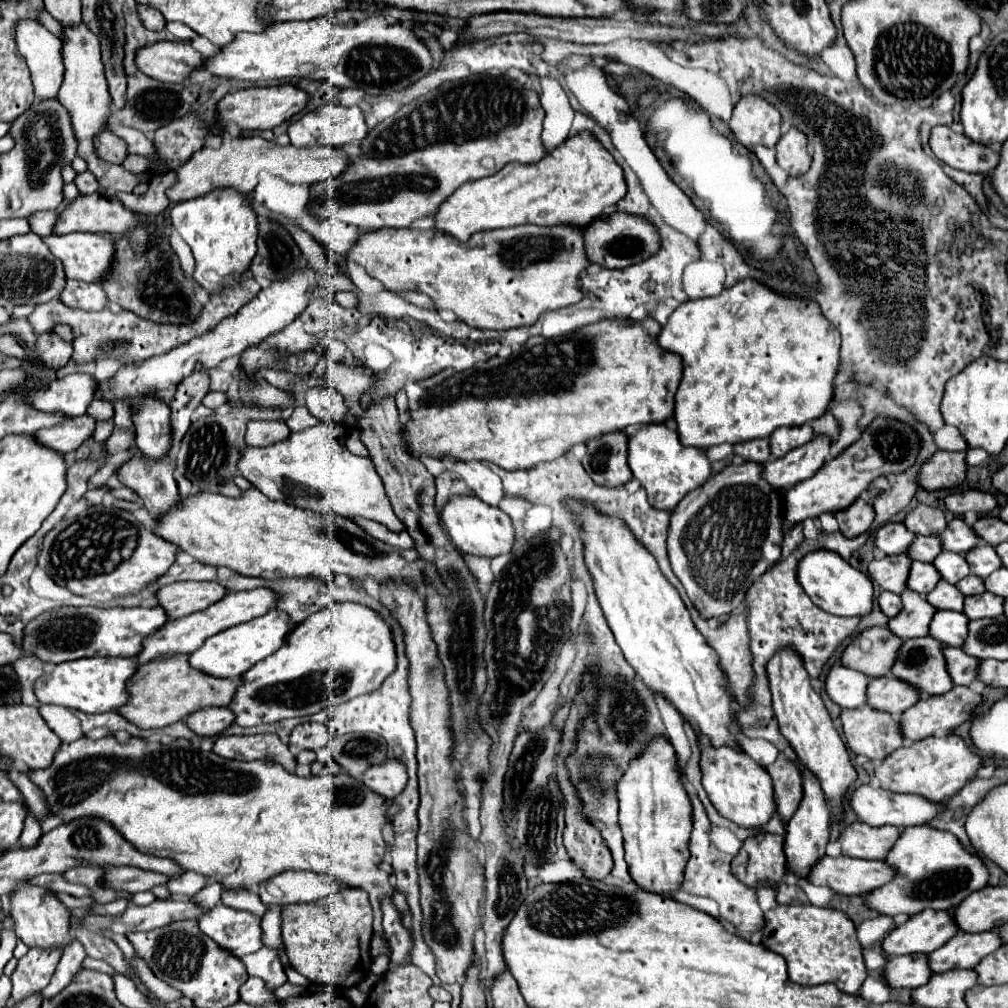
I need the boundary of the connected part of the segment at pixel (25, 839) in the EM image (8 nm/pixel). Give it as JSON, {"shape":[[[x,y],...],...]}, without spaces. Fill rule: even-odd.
{"shape":[[[29,812],[27,820],[25,820],[23,834],[21,834],[21,838],[19,838],[21,846],[25,846],[25,848],[29,848],[29,846],[37,846],[41,834],[43,834],[43,832],[41,832],[41,824],[39,824],[39,822],[33,818],[33,814]]]}

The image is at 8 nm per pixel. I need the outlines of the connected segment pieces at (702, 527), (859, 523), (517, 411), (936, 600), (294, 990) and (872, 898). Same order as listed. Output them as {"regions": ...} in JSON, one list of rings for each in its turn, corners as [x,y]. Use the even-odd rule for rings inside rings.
{"regions":[[[[743,462],[741,466],[729,464],[719,474],[713,474],[705,484],[689,492],[671,512],[667,552],[675,576],[687,590],[693,606],[701,616],[727,616],[741,604],[753,578],[769,570],[781,558],[783,542],[783,500],[781,494],[763,478],[763,466],[757,462]]],[[[857,498],[849,508],[841,510],[841,512],[835,512],[835,518],[839,522],[839,530],[847,538],[853,538],[853,536],[859,536],[859,534],[867,532],[871,522],[873,522],[873,516],[875,516],[873,506],[869,506],[861,498]]],[[[611,318],[611,320],[601,320],[597,324],[589,324],[583,326],[577,332],[565,334],[565,336],[557,336],[557,338],[543,338],[543,336],[535,336],[529,338],[517,352],[513,352],[509,358],[489,358],[481,368],[469,368],[463,372],[455,372],[451,378],[443,380],[441,384],[433,386],[427,396],[421,396],[417,400],[417,408],[407,412],[407,418],[403,422],[403,438],[407,444],[407,450],[411,456],[415,458],[437,458],[437,460],[455,460],[455,462],[471,462],[471,460],[479,460],[479,462],[491,462],[497,464],[505,470],[525,470],[525,468],[533,468],[541,462],[547,460],[555,460],[559,456],[563,456],[571,446],[585,442],[589,438],[597,438],[603,436],[607,432],[615,432],[615,430],[623,430],[631,424],[657,424],[657,422],[665,422],[669,416],[673,416],[673,404],[675,404],[675,392],[681,380],[681,356],[673,354],[669,350],[663,350],[657,344],[657,334],[659,334],[661,326],[657,320],[653,318],[645,318],[645,320],[631,320],[631,318]]],[[[939,580],[939,584],[933,588],[933,592],[927,594],[925,600],[933,608],[937,608],[937,610],[955,610],[955,612],[961,612],[965,598],[961,596],[961,592],[957,592],[957,588],[953,584],[945,584],[943,580]]],[[[288,981],[275,990],[276,998],[285,999],[290,996],[299,995],[304,992],[305,988],[302,986],[293,986]]],[[[927,824],[923,826],[909,826],[901,832],[901,836],[897,838],[897,842],[893,844],[893,848],[889,850],[889,854],[885,856],[885,864],[895,868],[895,876],[891,882],[871,890],[869,894],[863,896],[863,902],[867,904],[869,910],[875,910],[879,914],[885,916],[897,916],[897,914],[909,914],[915,916],[919,912],[923,912],[925,908],[933,908],[933,910],[953,910],[957,908],[957,904],[969,896],[971,892],[975,892],[977,888],[985,888],[987,880],[989,880],[989,872],[983,866],[979,856],[969,854],[967,850],[961,848],[959,840],[951,834],[951,832],[941,832],[935,830]]]]}

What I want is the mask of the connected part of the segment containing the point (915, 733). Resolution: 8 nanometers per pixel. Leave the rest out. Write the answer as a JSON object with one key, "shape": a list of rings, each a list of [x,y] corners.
{"shape":[[[955,686],[955,688],[949,690],[945,696],[921,698],[913,708],[909,708],[905,714],[901,714],[901,718],[899,718],[901,734],[903,734],[905,740],[917,742],[917,740],[929,738],[929,736],[933,736],[933,734],[949,732],[949,730],[957,728],[959,724],[963,724],[965,720],[969,720],[979,704],[981,704],[981,694],[975,694],[975,692],[969,690],[967,686]]]}

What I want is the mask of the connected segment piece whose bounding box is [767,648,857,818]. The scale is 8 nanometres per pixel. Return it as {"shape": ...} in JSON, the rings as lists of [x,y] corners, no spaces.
{"shape":[[[791,648],[777,650],[775,656],[767,662],[767,680],[769,680],[769,690],[773,696],[773,710],[779,720],[781,734],[789,740],[801,764],[813,770],[813,774],[819,778],[825,796],[831,800],[831,814],[835,818],[841,818],[843,794],[847,794],[847,790],[857,780],[857,772],[849,760],[849,752],[843,740],[833,728],[831,716],[821,696],[811,686],[811,678],[805,672],[805,664],[801,656]]]}

